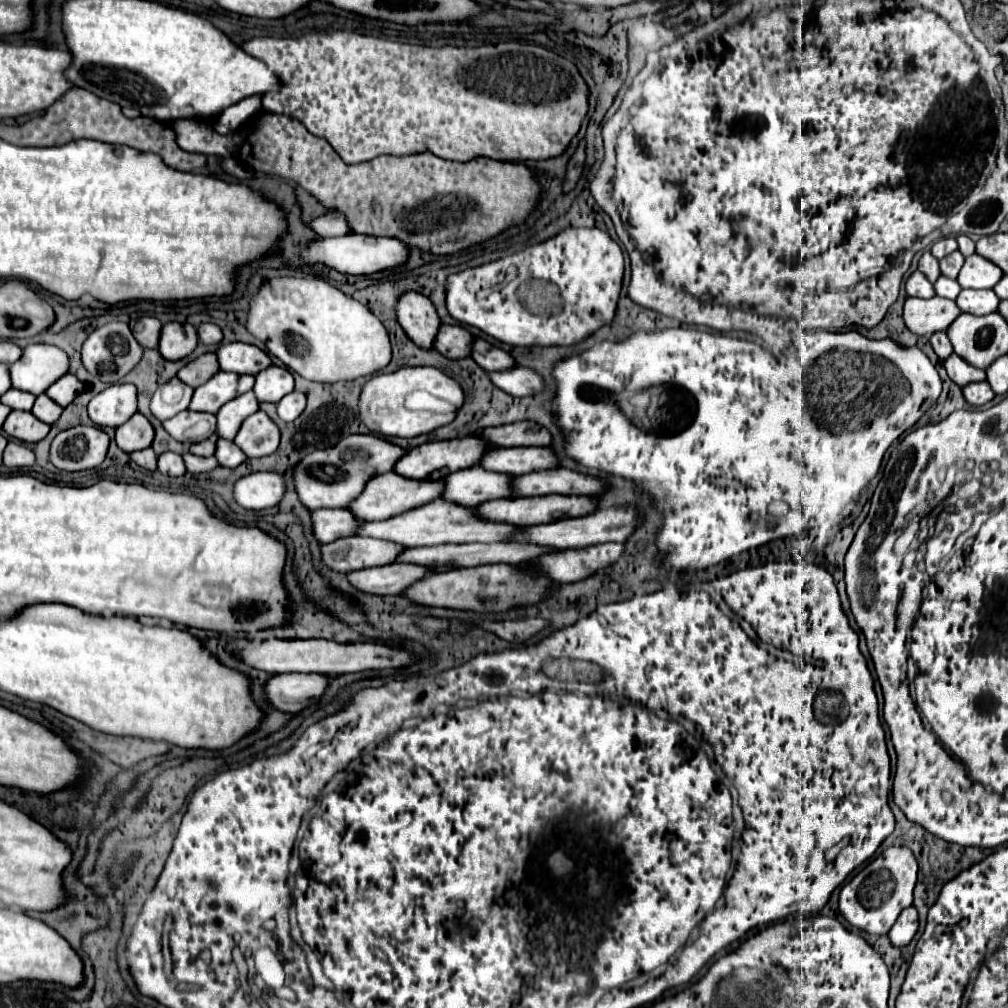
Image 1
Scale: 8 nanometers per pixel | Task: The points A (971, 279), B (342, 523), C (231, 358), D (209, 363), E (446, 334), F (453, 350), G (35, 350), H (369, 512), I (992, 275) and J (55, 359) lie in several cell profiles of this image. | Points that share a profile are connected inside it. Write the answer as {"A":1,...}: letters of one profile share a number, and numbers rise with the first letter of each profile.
{"A":1,"B":2,"C":3,"D":4,"E":5,"F":5,"G":6,"H":7,"I":1,"J":6}

